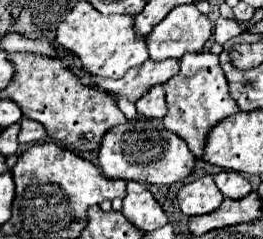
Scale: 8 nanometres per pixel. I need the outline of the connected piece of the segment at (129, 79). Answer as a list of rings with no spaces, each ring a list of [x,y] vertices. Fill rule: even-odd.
[[[148,59],[146,63],[126,71],[122,79],[102,79],[96,75],[90,75],[100,89],[122,95],[130,101],[138,101],[142,95],[146,95],[154,85],[162,85],[168,79],[172,79],[180,71],[180,61],[166,59],[166,61],[152,61]]]

